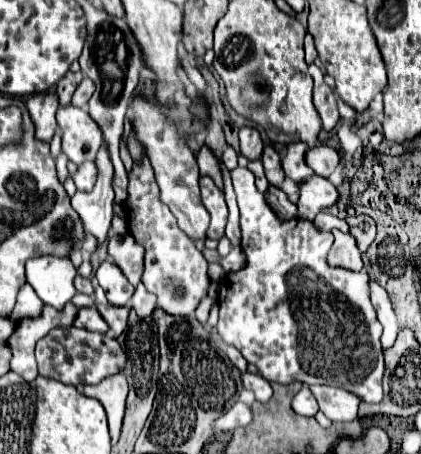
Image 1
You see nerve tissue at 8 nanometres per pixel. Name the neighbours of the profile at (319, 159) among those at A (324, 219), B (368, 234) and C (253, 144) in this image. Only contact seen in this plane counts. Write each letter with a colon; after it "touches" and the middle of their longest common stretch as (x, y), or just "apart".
A: apart
B: apart
C: apart

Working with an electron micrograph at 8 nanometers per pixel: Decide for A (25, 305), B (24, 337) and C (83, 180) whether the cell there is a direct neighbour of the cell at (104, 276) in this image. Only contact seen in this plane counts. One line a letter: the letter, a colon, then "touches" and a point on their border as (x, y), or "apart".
A: apart
B: apart
C: apart

